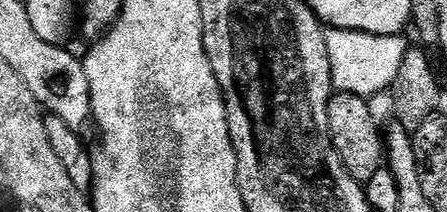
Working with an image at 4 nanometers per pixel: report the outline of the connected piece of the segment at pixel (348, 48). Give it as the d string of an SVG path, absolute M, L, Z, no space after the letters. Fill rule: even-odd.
M328 27L324 34L329 49L332 87L359 97L370 98L390 89L398 81L405 52L411 48L404 35L379 36L335 27Z

